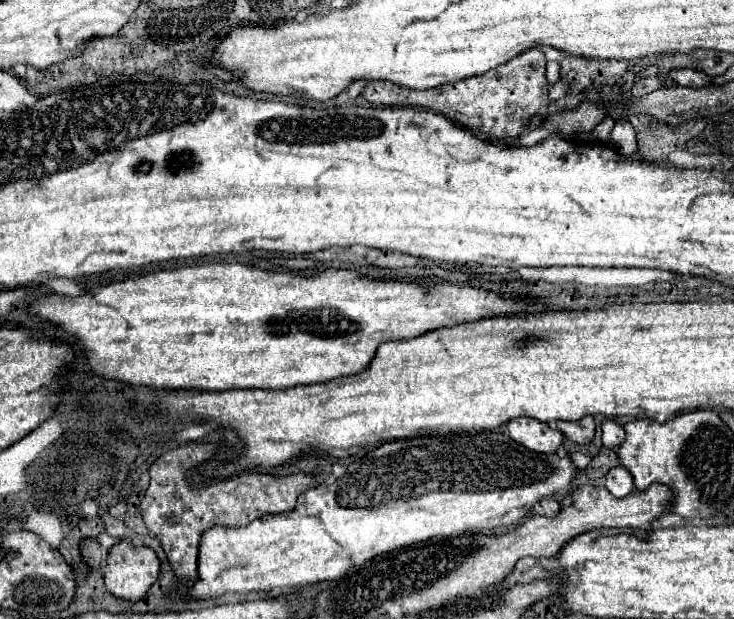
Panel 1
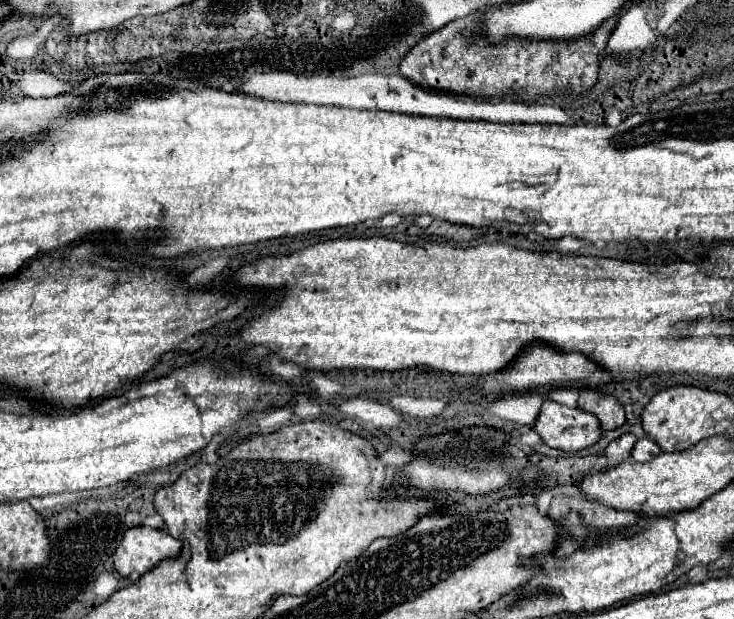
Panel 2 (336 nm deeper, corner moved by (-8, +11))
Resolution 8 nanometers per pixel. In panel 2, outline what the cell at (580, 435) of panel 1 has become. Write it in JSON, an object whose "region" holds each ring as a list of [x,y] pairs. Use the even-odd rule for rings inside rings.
{"region":[[[583,389],[579,393],[577,407],[595,415],[599,419],[603,431],[617,429],[625,423],[625,411],[617,403],[617,399],[611,397],[611,395],[603,395],[603,393],[593,391],[593,389]]]}

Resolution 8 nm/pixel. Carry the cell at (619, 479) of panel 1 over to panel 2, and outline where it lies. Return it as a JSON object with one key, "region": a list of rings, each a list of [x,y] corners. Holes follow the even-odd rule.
{"region":[[[639,439],[631,451],[631,459],[633,461],[639,461],[639,463],[645,463],[649,459],[655,459],[657,455],[661,453],[661,449],[651,441],[651,439]]]}

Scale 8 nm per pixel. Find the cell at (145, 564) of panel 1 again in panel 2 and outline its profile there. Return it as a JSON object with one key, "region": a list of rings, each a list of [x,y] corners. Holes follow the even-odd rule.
{"region":[[[131,527],[117,551],[115,551],[115,569],[119,575],[129,577],[129,573],[147,573],[161,559],[169,559],[179,555],[181,541],[171,537],[165,531],[149,529],[149,527]]]}

